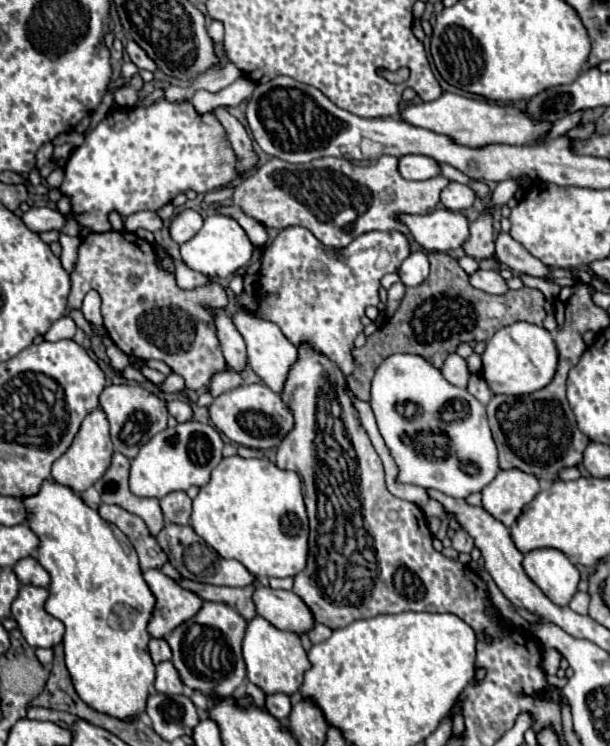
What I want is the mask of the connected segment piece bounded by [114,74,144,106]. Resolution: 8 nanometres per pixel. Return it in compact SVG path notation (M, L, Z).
M134 74L132 80L130 80L130 86L116 90L116 94L114 94L116 104L118 106L134 106L138 96L140 96L140 92L142 92L142 86L144 86L144 82L142 82L140 74Z

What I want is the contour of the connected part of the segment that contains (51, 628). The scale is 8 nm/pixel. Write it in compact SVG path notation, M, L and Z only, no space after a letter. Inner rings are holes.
M22 586L12 602L12 616L32 648L52 648L64 636L64 624L44 610L46 598L46 588Z

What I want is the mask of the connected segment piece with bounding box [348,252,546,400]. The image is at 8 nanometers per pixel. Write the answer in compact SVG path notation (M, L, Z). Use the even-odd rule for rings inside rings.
M428 252L428 260L430 260L430 276L426 278L426 282L414 288L406 288L406 296L396 314L386 324L382 324L372 336L368 336L366 346L354 350L358 370L348 378L348 386L360 400L370 400L370 384L374 372L392 354L398 352L416 354L428 360L434 368L440 368L446 356L452 354L456 346L462 342L488 340L500 326L508 326L518 320L540 326L546 316L544 294L540 290L522 286L520 290L508 290L506 294L490 296L470 286L468 274L460 268L458 260L454 260L452 256L440 252ZM490 302L502 304L504 316L500 318L486 316L486 306Z

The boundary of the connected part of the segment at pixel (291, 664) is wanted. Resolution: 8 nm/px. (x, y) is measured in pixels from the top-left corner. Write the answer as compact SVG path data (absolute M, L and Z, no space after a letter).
M256 616L252 622L248 622L242 650L244 650L246 668L248 668L248 676L246 676L248 682L256 684L266 696L278 694L278 692L292 696L300 690L304 672L310 668L310 662L306 658L306 652L302 648L298 634L278 630L266 618Z

